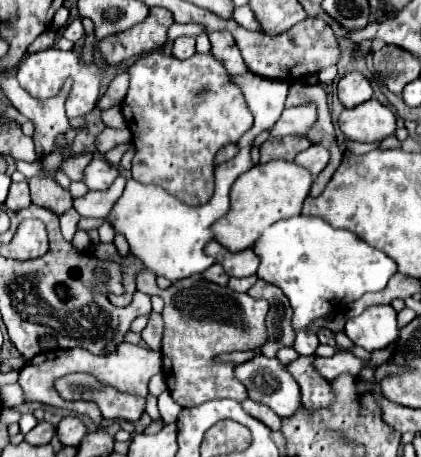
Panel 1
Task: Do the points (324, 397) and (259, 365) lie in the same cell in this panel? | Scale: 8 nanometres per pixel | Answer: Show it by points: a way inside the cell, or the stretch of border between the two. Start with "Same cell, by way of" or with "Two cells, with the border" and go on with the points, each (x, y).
Two cells, with the border (286, 365), (288, 372), (292, 374), (294, 380), (296, 380), (298, 386), (300, 387), (301, 405)

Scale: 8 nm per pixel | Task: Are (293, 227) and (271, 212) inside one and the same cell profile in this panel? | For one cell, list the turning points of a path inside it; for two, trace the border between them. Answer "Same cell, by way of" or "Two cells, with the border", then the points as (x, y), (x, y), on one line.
Two cells, with the border (252, 248), (256, 240), (264, 233), (264, 230), (268, 229), (268, 226), (301, 213)

